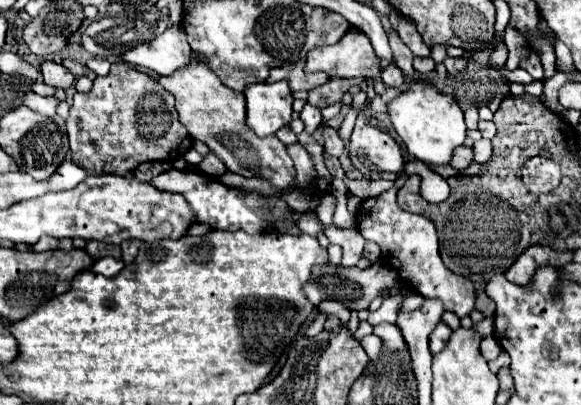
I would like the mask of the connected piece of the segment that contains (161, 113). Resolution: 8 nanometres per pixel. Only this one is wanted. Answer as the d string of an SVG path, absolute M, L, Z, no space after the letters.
M114 63L106 77L94 79L94 85L88 93L76 91L66 125L68 125L72 161L92 173L128 175L140 163L174 161L178 155L182 157L192 147L192 137L184 127L180 135L180 121L174 109L172 95L166 89L162 89L148 73L132 69L132 65L128 63Z

